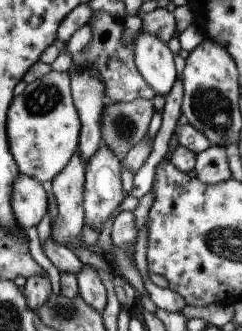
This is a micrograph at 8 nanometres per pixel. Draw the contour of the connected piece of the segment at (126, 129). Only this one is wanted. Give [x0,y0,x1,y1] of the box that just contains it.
[100,100,152,157]

